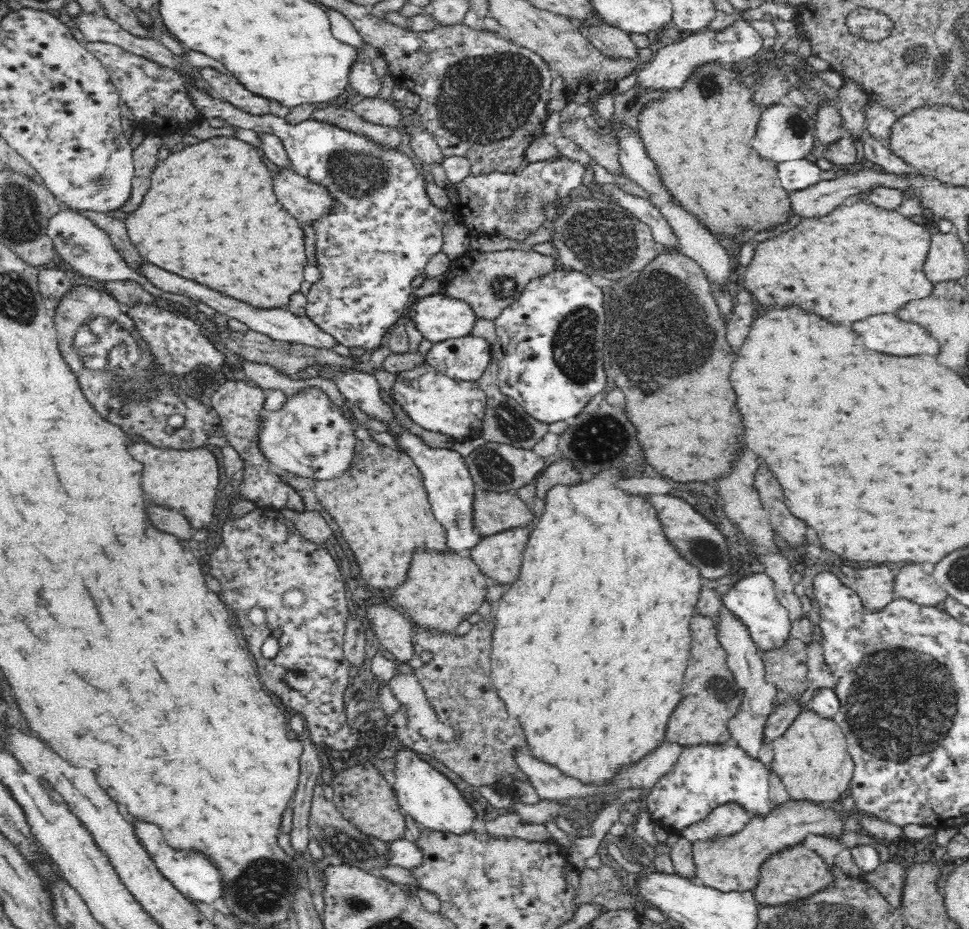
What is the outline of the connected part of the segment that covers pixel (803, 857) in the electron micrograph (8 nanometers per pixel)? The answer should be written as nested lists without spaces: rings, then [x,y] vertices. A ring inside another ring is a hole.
[[[804,844],[793,846],[781,853],[773,854],[761,868],[761,877],[753,895],[764,907],[782,906],[800,899],[807,899],[823,890],[833,887],[835,876],[831,865],[821,854],[810,850]]]

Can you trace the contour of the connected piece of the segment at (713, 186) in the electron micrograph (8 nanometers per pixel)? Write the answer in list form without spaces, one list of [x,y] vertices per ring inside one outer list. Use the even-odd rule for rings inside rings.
[[[705,64],[684,88],[667,90],[663,99],[648,105],[639,114],[638,125],[647,156],[654,161],[658,177],[671,198],[710,233],[726,238],[736,238],[746,232],[770,232],[788,224],[792,214],[790,196],[776,174],[776,162],[758,156],[750,144],[761,110],[752,101],[746,101],[746,86],[734,81],[736,76],[728,67]]]

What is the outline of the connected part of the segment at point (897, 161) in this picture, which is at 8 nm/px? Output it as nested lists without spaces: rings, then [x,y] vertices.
[[[870,136],[863,142],[863,150],[866,159],[886,172],[894,174],[908,174],[915,172],[915,168],[908,166],[905,160],[896,156],[890,148],[878,138]]]

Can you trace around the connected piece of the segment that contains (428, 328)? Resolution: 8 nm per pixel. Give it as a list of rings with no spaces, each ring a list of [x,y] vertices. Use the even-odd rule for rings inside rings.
[[[441,292],[413,300],[408,315],[413,316],[418,330],[432,343],[470,336],[479,319],[467,302],[444,296]]]

